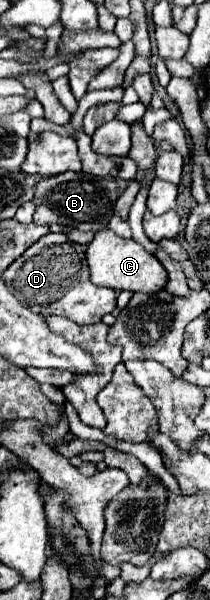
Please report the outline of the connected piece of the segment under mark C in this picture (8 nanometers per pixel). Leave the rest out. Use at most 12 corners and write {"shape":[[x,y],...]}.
{"shape":[[101,230],[87,256],[91,282],[153,294],[165,268],[135,240]]}

